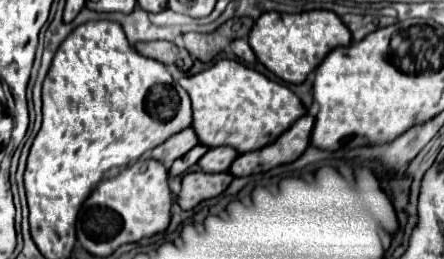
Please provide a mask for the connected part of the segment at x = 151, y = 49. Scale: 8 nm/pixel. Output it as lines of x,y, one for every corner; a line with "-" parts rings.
139,42
135,50
163,64
175,64
175,58
177,58
177,48
171,42

